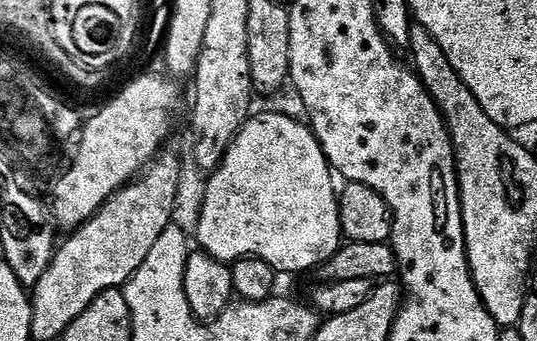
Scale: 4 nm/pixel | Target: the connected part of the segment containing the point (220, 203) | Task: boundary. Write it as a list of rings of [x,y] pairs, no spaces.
[[[262,115],[257,117],[251,117],[247,119],[246,124],[242,126],[242,130],[239,131],[238,136],[234,139],[234,142],[230,144],[229,149],[226,151],[226,156],[223,157],[222,162],[218,164],[218,167],[209,176],[210,184],[206,187],[206,196],[202,199],[202,212],[198,215],[198,243],[205,254],[211,255],[213,259],[218,259],[221,263],[227,265],[233,265],[240,259],[259,259],[268,264],[269,267],[273,267],[275,272],[282,273],[282,271],[310,271],[313,267],[318,267],[321,263],[326,263],[334,254],[338,251],[338,246],[344,243],[344,236],[342,234],[342,226],[340,225],[340,213],[338,212],[338,200],[339,196],[336,194],[336,187],[334,191],[334,183],[330,180],[332,176],[332,168],[329,163],[326,162],[326,155],[322,152],[322,146],[318,143],[318,138],[314,136],[314,132],[310,130],[309,126],[305,122],[297,123],[294,119],[289,119],[286,115]]]

